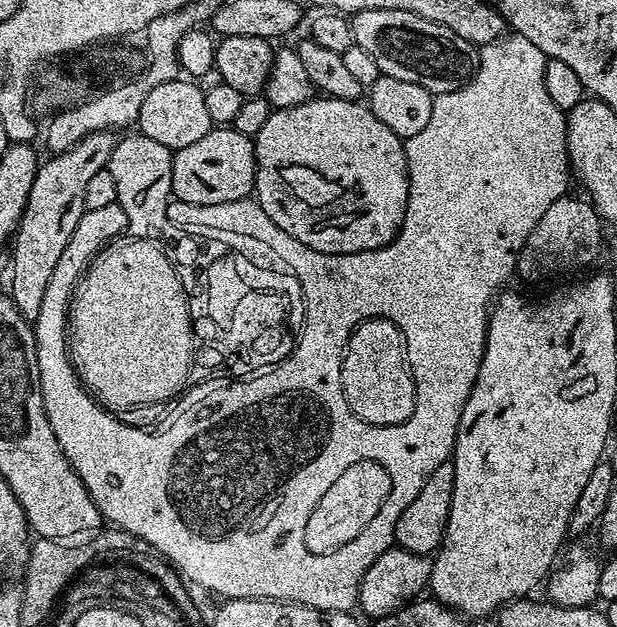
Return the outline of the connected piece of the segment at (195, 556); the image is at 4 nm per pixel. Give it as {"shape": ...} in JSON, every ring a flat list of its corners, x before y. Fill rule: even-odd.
{"shape":[[515,32,505,33,498,40,486,43,486,45,479,47,478,53,480,64,476,68,476,73,472,75,472,81,454,92,435,95,432,100,432,107,430,108,430,120,426,123,426,128,422,128,422,132,418,132,418,136,410,136,404,142,404,151,406,152,406,160,408,161,408,207,406,208,406,216,404,217,404,223,398,232,398,236,388,246,383,246,377,250,367,250,366,252,354,252,353,254,327,254,326,252,318,252,314,248,306,248,306,244,302,244,302,240,294,240,294,236,290,236,290,232,278,228,278,224,274,224,274,220,270,220,270,216,266,216,266,212,260,207,259,202,253,200,251,197,246,197,242,200,230,200,226,204,186,204,185,202,177,202,175,200,168,203,169,227,175,230,176,226,177,232,180,233,180,251,174,254,174,257,171,257,172,275,176,277,176,282,180,286,180,292,182,292,182,299,186,307,186,316,189,317,189,347,191,348,191,352,188,357,188,367,185,369,185,384,206,384,206,382,212,382,212,380,222,380,222,378,228,378,228,376,232,378,234,376,234,378,238,378,238,381,228,380,228,382,236,382,237,384,237,386,232,386,232,391,221,391,218,395,213,394,210,398,204,398,202,402,197,403,197,406,188,410,188,413,183,416,171,416,161,434,156,434,152,438,148,438,148,434,140,434,137,430,124,430,124,426,116,426,116,422,112,422,112,418,104,418,104,414,100,414,100,410,96,410,96,406,92,406,92,402,88,402,88,398,84,398,84,394,78,393,76,390,76,381,72,379,72,376,58,378,52,368,38,368,38,376,42,384,42,400,46,404,46,416,50,420,50,428,54,432,54,436,58,440,62,452,70,460,74,472,78,472,82,484,86,484,86,488,90,492,94,504,100,510,101,515,107,521,109,518,114,524,113,527,125,530,128,534,132,534,135,538,140,538,144,542,149,542,163,558,168,559,184,575,185,579,193,587,201,586,204,590,213,590,214,593,221,594,221,599,224,600,234,598,271,598,278,602,297,602,300,606,312,606,316,610,351,611,353,609,351,606,355,607,359,603,360,581,362,580,362,576,366,576,366,568,370,568,370,564,374,564,374,560,378,560,378,556,382,556,382,552,393,549,393,538,395,536,395,525,398,523,398,516,402,515,402,512,413,503,414,496,418,495,418,492,421,491,423,484,429,479,430,474,434,472,434,468,438,468,440,464,451,459,452,449,456,446,456,433,458,432,458,424,462,416,462,408,466,408,466,400,470,400,470,392,474,388,476,377,478,376,478,368,482,364,484,345,486,344,486,336,488,335,488,315,498,295,501,293,502,287,500,285,512,273,514,275,517,273,518,259,524,251,528,234,534,232,534,224,538,224,538,220,542,220,542,215,545,214,546,208,550,208,550,204,554,204,554,200,565,197,569,193,568,178,570,182,568,145,566,144,566,124,568,123,568,119,565,111,560,110,558,104,554,104,554,100,550,100,550,92,546,92,546,64,548,63,548,59,544,57,541,50,534,48,534,44,530,44,530,40,526,40],[240,238,254,238,256,241,261,242,266,249,272,250,272,262,263,262,258,255,244,250,243,244,240,243],[389,309,394,314,395,320,401,322,403,325,403,336,406,339,407,366,411,370,413,384,416,386,416,406,413,408,413,414,404,423,400,423,397,426,372,426,369,423,364,423,348,407,346,396,343,394,340,369,342,368,348,338,354,330,364,321,368,321,371,318,380,318]]}

